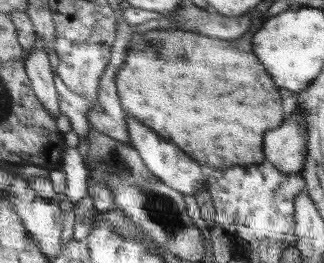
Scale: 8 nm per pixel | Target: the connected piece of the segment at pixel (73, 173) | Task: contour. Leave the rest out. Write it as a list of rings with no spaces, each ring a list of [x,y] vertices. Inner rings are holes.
[[[77,145],[65,149],[62,161],[65,181],[67,181],[67,189],[64,193],[68,200],[76,204],[87,196],[87,185],[92,177],[86,166],[85,157],[79,154]]]

